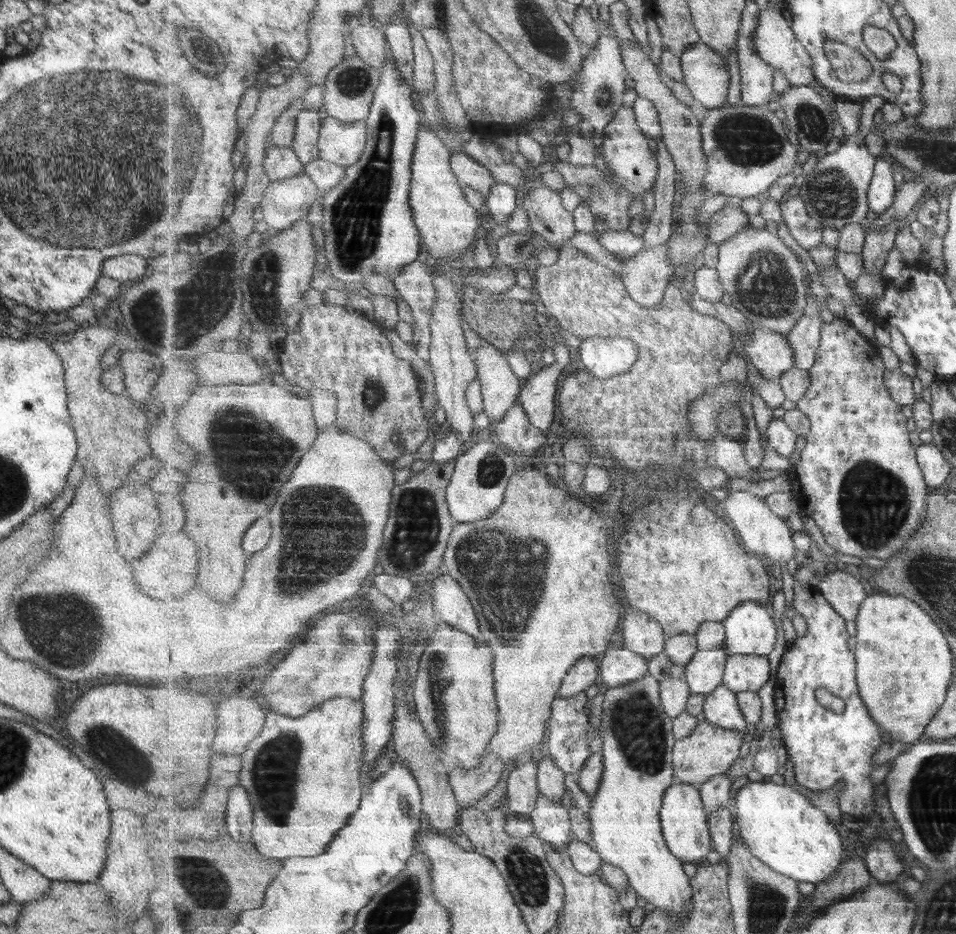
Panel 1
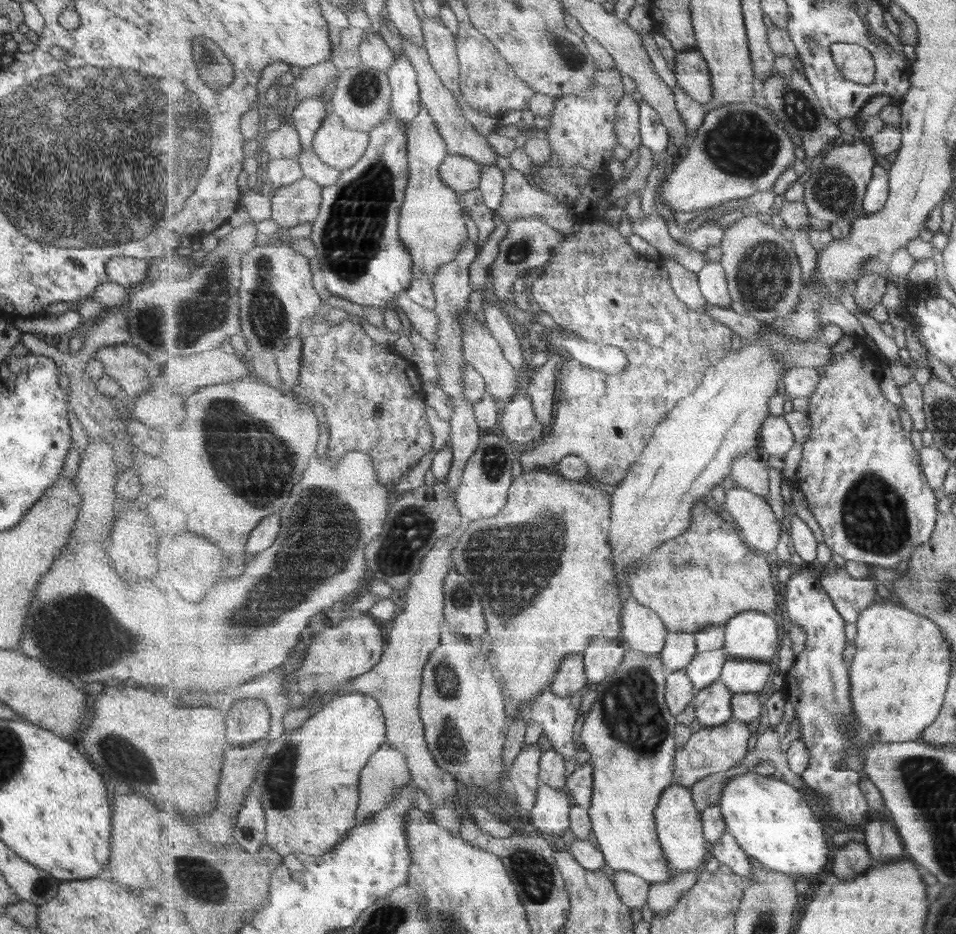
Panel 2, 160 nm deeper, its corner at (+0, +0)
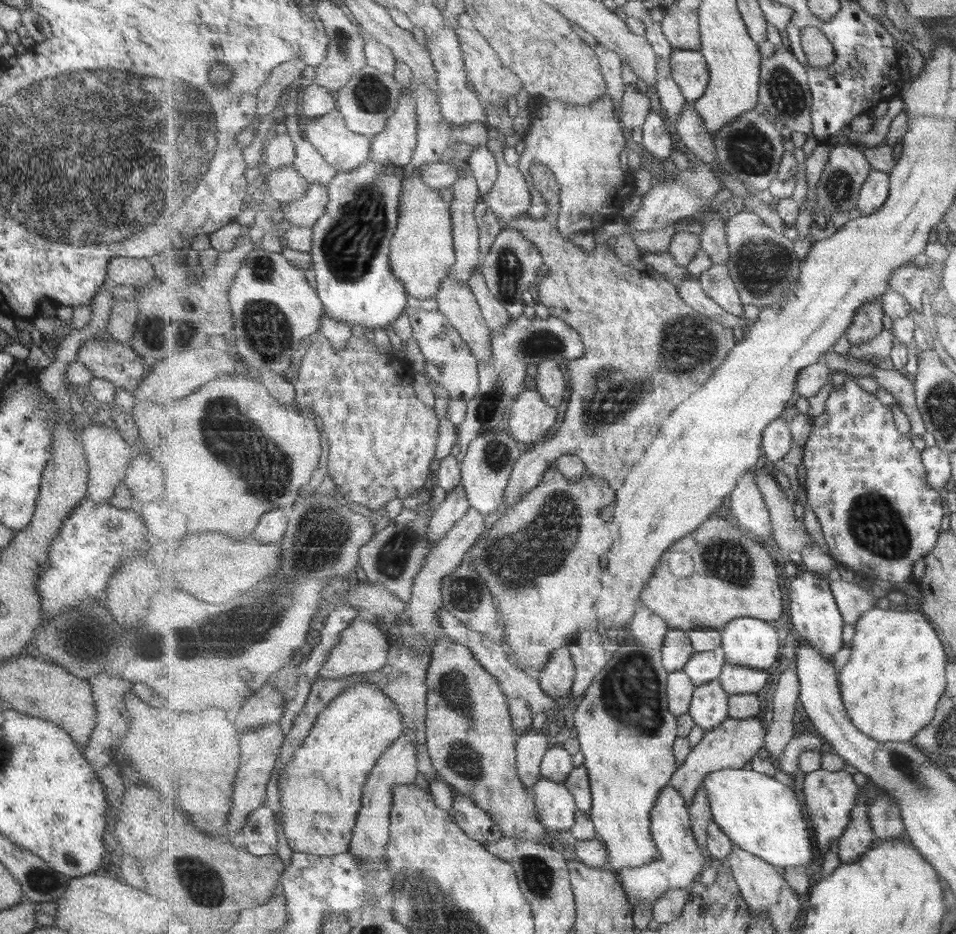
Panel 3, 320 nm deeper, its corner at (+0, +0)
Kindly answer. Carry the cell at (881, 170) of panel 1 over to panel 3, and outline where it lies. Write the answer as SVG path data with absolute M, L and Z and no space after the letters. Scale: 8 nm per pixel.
M874 169L860 194L858 206L861 215L870 215L879 211L887 203L889 194L890 174Z

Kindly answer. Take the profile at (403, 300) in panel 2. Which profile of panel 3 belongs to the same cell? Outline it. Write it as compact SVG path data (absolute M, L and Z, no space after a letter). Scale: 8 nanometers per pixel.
M408 307L404 314L408 316L414 328L414 338L424 355L427 377L442 386L452 400L469 402L475 399L480 389L479 360L459 331L439 310L425 311Z

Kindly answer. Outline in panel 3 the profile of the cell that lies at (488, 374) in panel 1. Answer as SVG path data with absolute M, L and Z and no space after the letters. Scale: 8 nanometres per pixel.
M450 274L443 279L435 297L439 302L439 311L459 331L478 360L491 358L493 332L483 317L470 285L458 281L455 275Z

